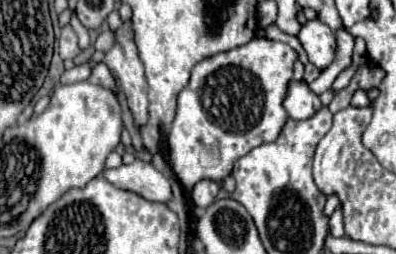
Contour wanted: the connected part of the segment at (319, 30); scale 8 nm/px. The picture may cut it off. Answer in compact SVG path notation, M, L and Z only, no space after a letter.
M318 18L308 20L300 32L298 32L298 40L302 44L302 48L308 54L308 60L324 70L332 60L334 60L334 48L336 48L336 40L334 40L334 32L320 22Z

